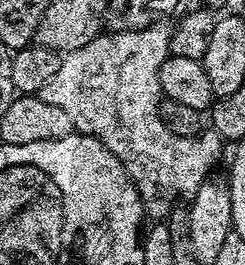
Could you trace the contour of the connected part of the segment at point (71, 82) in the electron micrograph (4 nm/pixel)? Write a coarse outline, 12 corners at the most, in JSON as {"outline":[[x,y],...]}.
{"outline":[[171,26],[103,32],[40,96],[128,171],[162,219],[224,142],[160,115]]}

